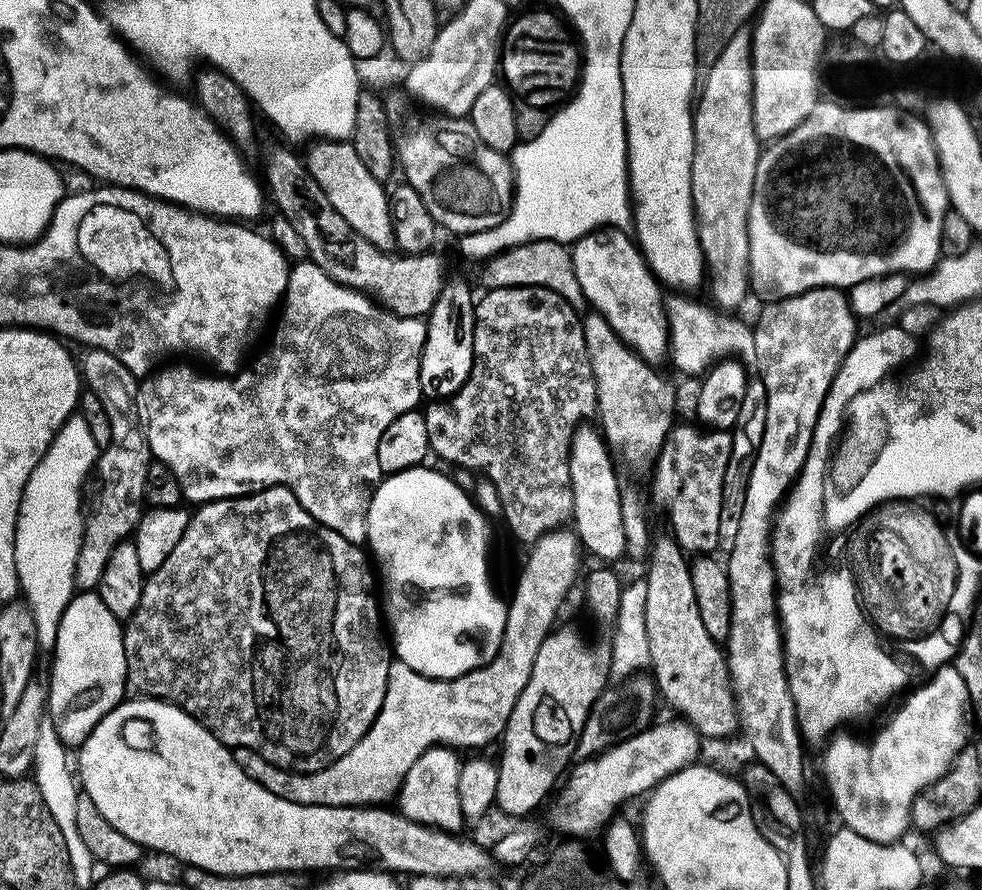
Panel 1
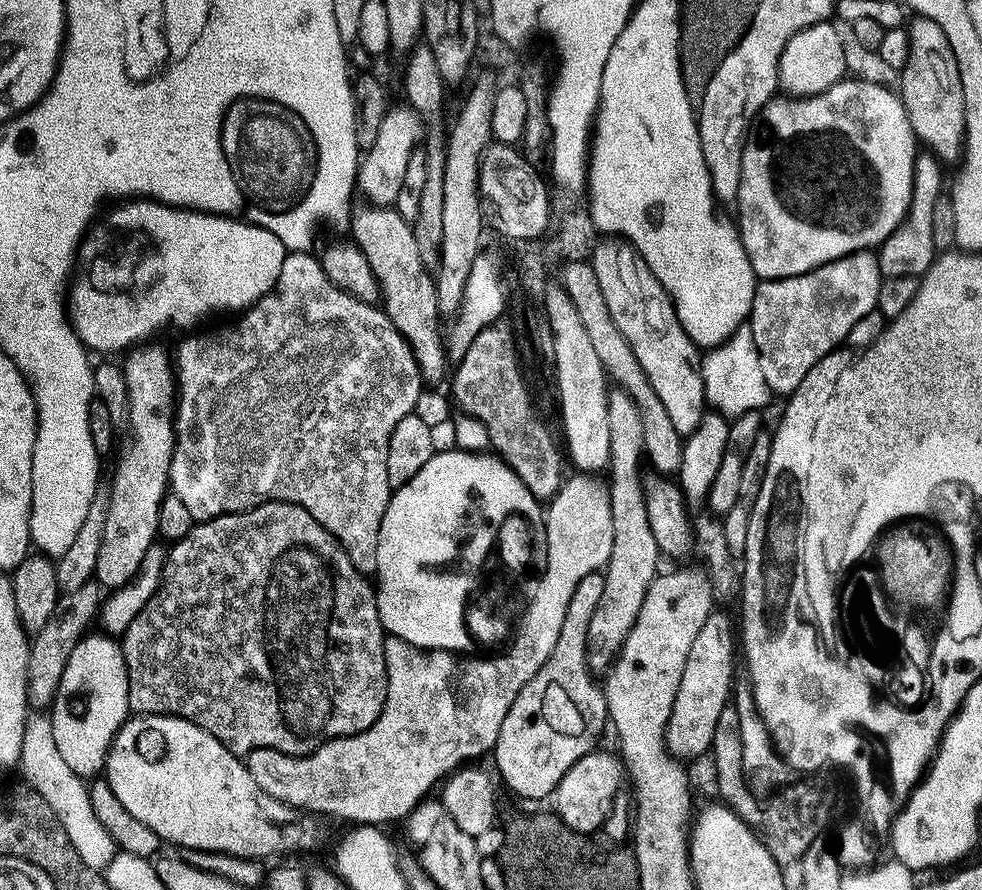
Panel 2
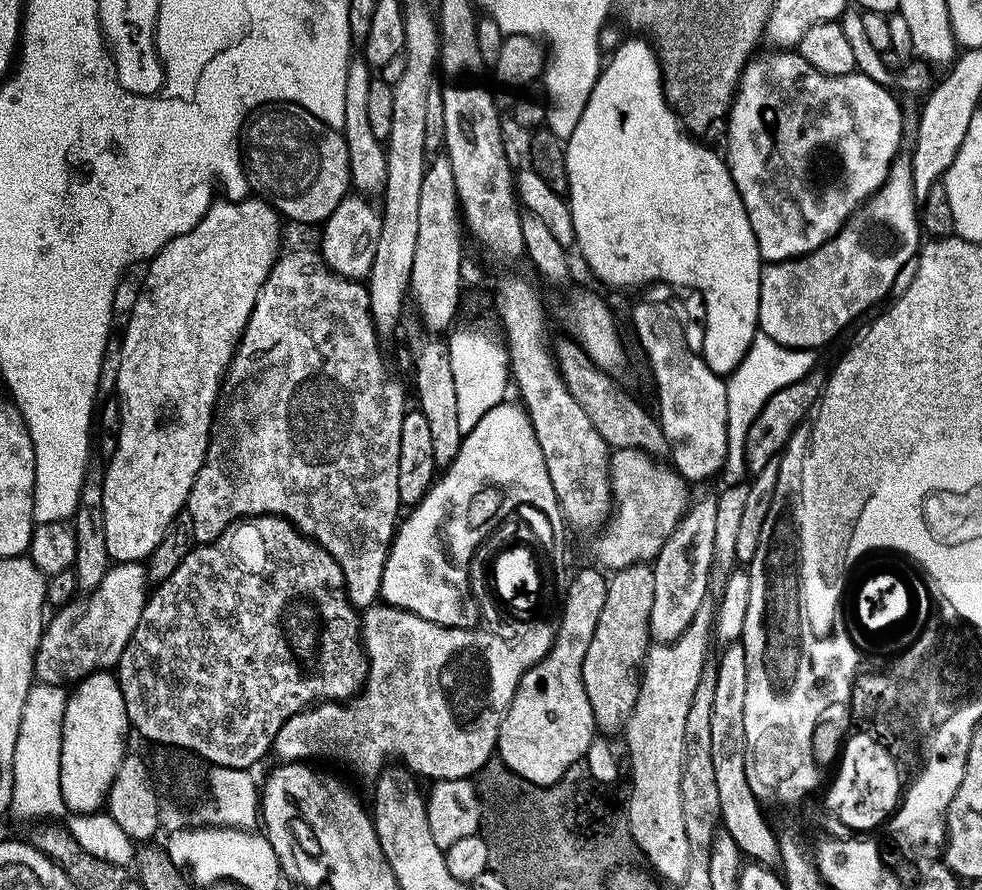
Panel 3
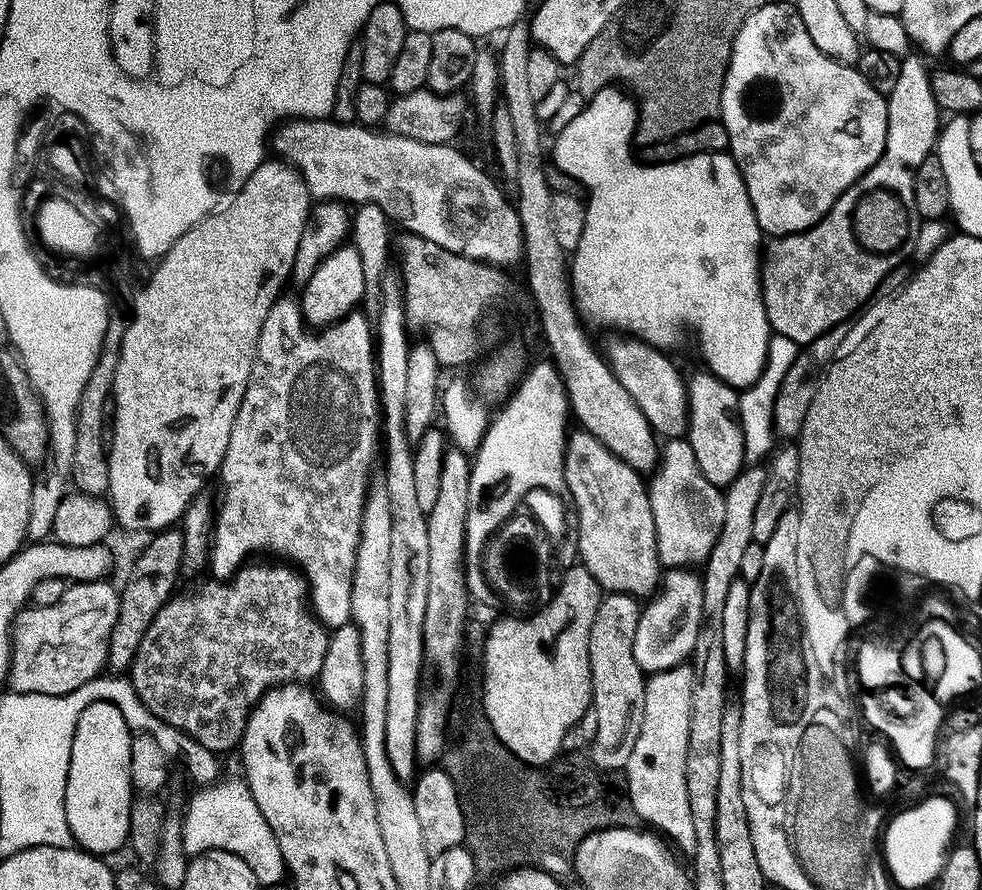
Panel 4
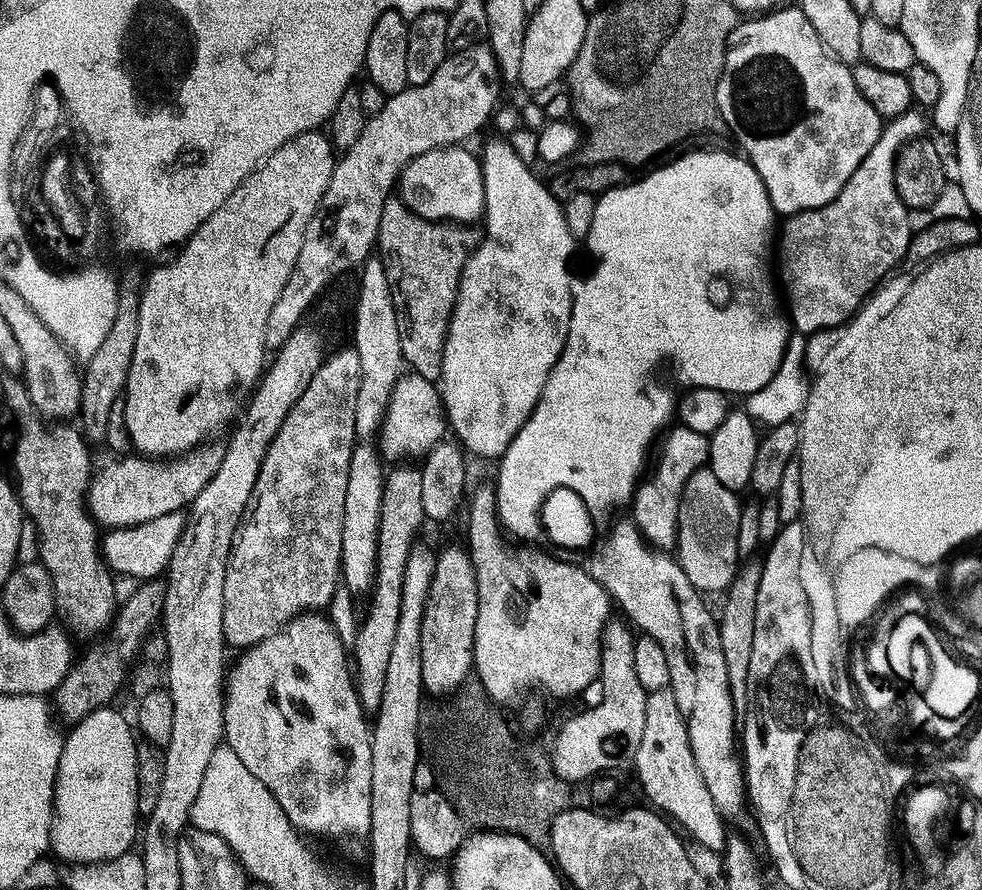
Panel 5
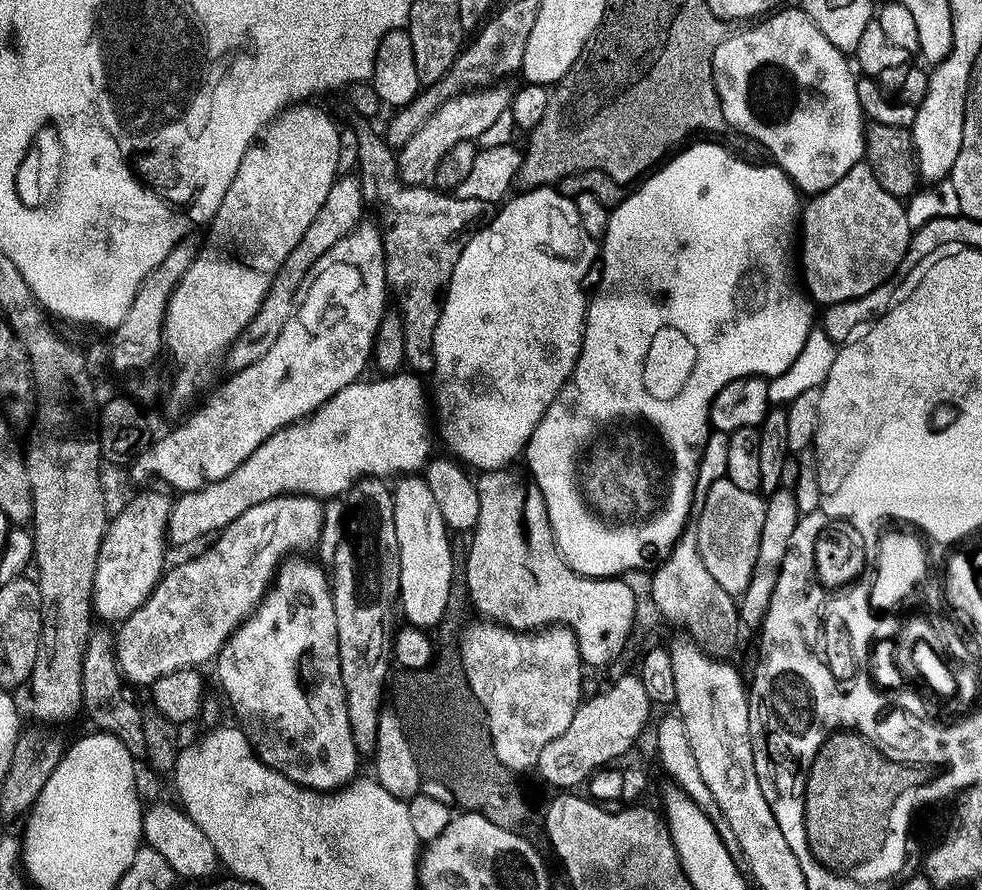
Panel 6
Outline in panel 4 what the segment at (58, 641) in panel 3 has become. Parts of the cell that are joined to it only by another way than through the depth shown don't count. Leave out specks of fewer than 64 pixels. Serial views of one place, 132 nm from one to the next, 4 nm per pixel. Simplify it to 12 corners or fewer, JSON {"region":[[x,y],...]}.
{"region":[[117,585],[25,606],[11,691],[65,696],[105,671]]}

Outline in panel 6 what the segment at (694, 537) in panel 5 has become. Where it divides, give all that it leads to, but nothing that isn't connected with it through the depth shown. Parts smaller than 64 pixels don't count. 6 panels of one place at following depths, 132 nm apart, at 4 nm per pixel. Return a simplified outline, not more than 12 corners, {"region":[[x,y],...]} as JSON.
{"region":[[727,476],[694,525],[714,580],[744,594],[767,501]]}

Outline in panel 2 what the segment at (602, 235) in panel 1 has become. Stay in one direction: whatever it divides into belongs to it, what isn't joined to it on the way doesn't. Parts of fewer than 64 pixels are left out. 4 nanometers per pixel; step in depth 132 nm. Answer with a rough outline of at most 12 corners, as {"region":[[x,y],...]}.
{"region":[[623,238],[591,249],[610,318],[687,438],[701,353],[667,287]]}

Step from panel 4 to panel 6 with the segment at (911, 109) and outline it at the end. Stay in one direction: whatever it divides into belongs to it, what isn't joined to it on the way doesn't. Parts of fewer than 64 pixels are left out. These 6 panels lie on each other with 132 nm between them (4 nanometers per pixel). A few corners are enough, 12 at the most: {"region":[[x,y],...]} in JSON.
{"region":[[867,162],[798,221],[817,305],[893,279],[914,229]]}

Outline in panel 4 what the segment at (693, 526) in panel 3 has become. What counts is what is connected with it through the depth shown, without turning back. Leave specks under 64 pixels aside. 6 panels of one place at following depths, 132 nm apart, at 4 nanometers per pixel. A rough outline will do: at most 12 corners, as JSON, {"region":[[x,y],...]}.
{"region":[[669,568],[641,607],[643,673],[689,663],[702,627],[701,573]]}

